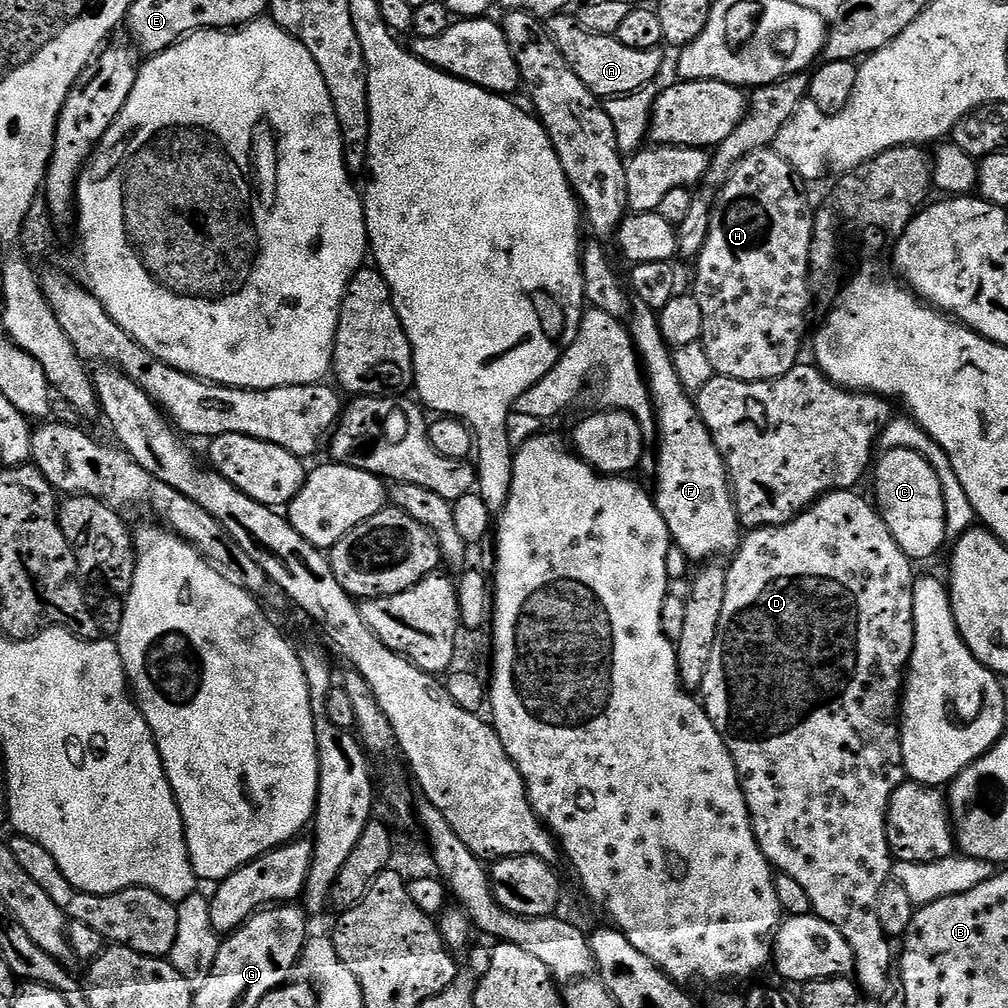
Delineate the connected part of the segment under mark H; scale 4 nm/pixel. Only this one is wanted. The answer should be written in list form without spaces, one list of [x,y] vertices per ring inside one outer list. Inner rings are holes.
[[[763,148],[761,152],[750,154],[732,171],[732,175],[723,188],[719,189],[712,213],[712,225],[710,234],[704,243],[704,249],[698,257],[700,264],[700,281],[696,284],[694,295],[698,306],[702,306],[702,318],[704,319],[704,334],[702,341],[706,354],[710,358],[715,375],[734,378],[742,382],[754,382],[755,380],[773,380],[779,376],[785,376],[792,368],[795,368],[801,359],[800,347],[804,344],[804,331],[808,328],[808,307],[812,304],[812,288],[808,285],[808,272],[812,268],[810,262],[810,244],[814,234],[814,200],[808,197],[804,177],[797,174],[794,166],[790,164],[782,153],[772,148]]]

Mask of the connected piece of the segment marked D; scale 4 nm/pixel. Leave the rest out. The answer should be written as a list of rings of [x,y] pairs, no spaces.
[[[837,490],[835,492],[827,492],[825,496],[821,496],[816,503],[809,506],[805,512],[795,516],[788,524],[779,524],[778,526],[768,526],[766,528],[751,529],[741,539],[738,551],[731,557],[732,565],[727,565],[726,571],[726,602],[722,605],[722,618],[718,618],[718,638],[714,638],[714,654],[710,654],[710,666],[706,666],[706,678],[699,688],[699,695],[702,697],[702,703],[706,714],[710,718],[710,722],[714,722],[714,726],[718,730],[718,734],[722,734],[722,738],[726,742],[726,746],[730,750],[730,754],[734,758],[734,766],[738,770],[738,778],[742,786],[742,794],[746,798],[746,806],[748,813],[752,819],[752,829],[756,835],[758,846],[762,850],[762,854],[772,865],[777,873],[794,878],[801,884],[802,890],[806,890],[806,894],[810,897],[812,903],[812,912],[817,916],[821,916],[826,922],[830,922],[830,926],[838,926],[838,930],[842,934],[842,938],[846,938],[846,942],[850,944],[850,950],[854,952],[854,979],[863,995],[880,996],[888,988],[888,983],[894,980],[894,948],[892,952],[893,941],[882,930],[882,922],[878,922],[878,890],[882,890],[882,886],[892,876],[892,865],[894,857],[892,847],[888,844],[886,838],[886,822],[888,821],[888,803],[894,794],[894,790],[899,784],[905,783],[906,773],[904,771],[904,759],[902,758],[902,746],[900,745],[900,733],[902,724],[898,717],[902,712],[902,689],[906,683],[906,669],[908,667],[908,659],[912,656],[912,647],[914,646],[914,598],[912,597],[912,582],[914,579],[913,561],[899,548],[898,542],[894,540],[894,535],[887,528],[886,522],[880,515],[877,505],[871,499],[863,500],[856,490]]]

